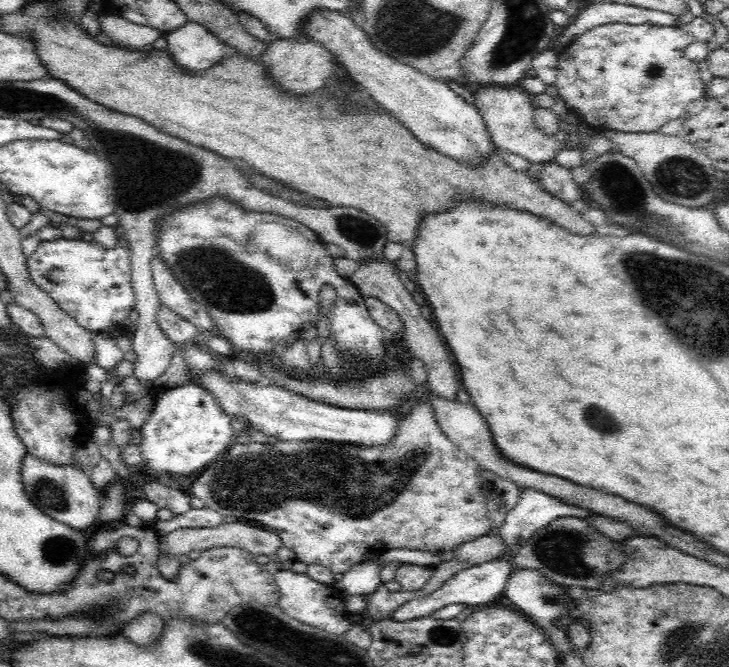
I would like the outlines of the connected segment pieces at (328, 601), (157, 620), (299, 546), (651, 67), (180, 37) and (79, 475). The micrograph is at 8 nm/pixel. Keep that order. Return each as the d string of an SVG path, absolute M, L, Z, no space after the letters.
M272 558L264 566L268 573L273 575L275 583L279 588L280 598L277 605L292 618L304 624L325 629L326 632L335 635L344 635L347 628L354 621L359 620L359 616L352 615L346 611L344 595L337 588L334 588L333 585L316 582L307 573L295 573L287 568L286 570L279 570L275 558Z
M146 611L122 627L120 634L138 646L149 647L162 636L164 627L164 619L158 614Z
M416 400L405 408L400 416L400 424L398 424L396 432L392 442L386 446L356 446L346 442L324 440L304 440L302 442L280 440L275 444L255 441L249 441L246 444L232 443L223 456L196 475L196 480L194 480L189 493L201 498L206 507L219 512L222 516L234 516L236 521L260 522L262 526L268 526L282 539L283 546L294 552L296 560L307 565L321 564L336 574L344 574L354 564L363 562L362 556L368 551L384 553L393 548L405 548L408 550L430 550L441 554L445 550L454 549L460 543L470 542L479 536L489 534L492 529L492 520L488 517L490 514L488 505L486 505L488 499L480 489L481 477L478 472L481 468L476 459L460 450L460 447L443 433L440 425L436 422L429 400Z
M621 22L598 25L564 46L564 52L557 53L558 72L554 86L568 110L599 131L658 132L666 122L682 118L689 104L708 97L696 62L684 55L686 47L695 41L693 34L685 26L633 25Z
M187 21L179 29L170 31L165 34L167 38L167 51L176 61L180 69L186 71L198 72L214 66L222 57L226 56L230 49L216 35L212 34L206 27L197 22Z
M27 454L23 460L21 475L28 498L44 514L81 532L88 532L96 527L101 509L100 493L92 484L87 469L73 464L56 466Z

